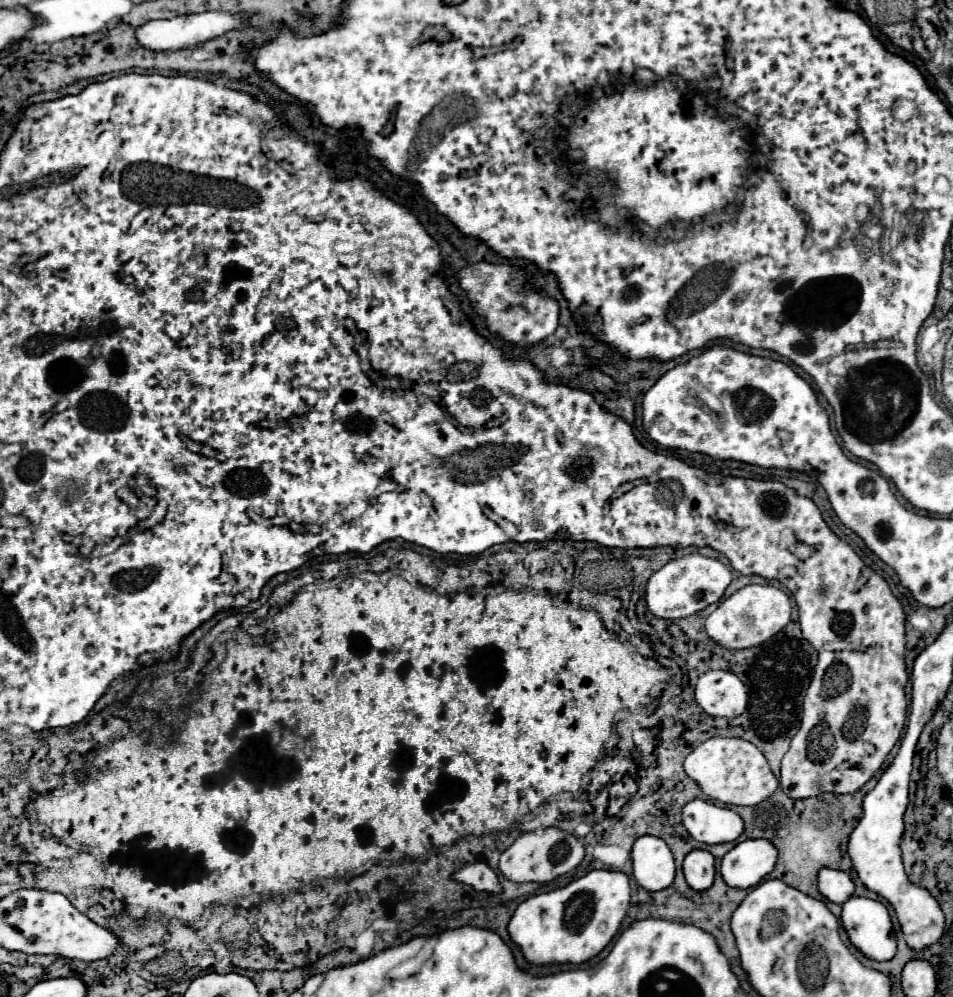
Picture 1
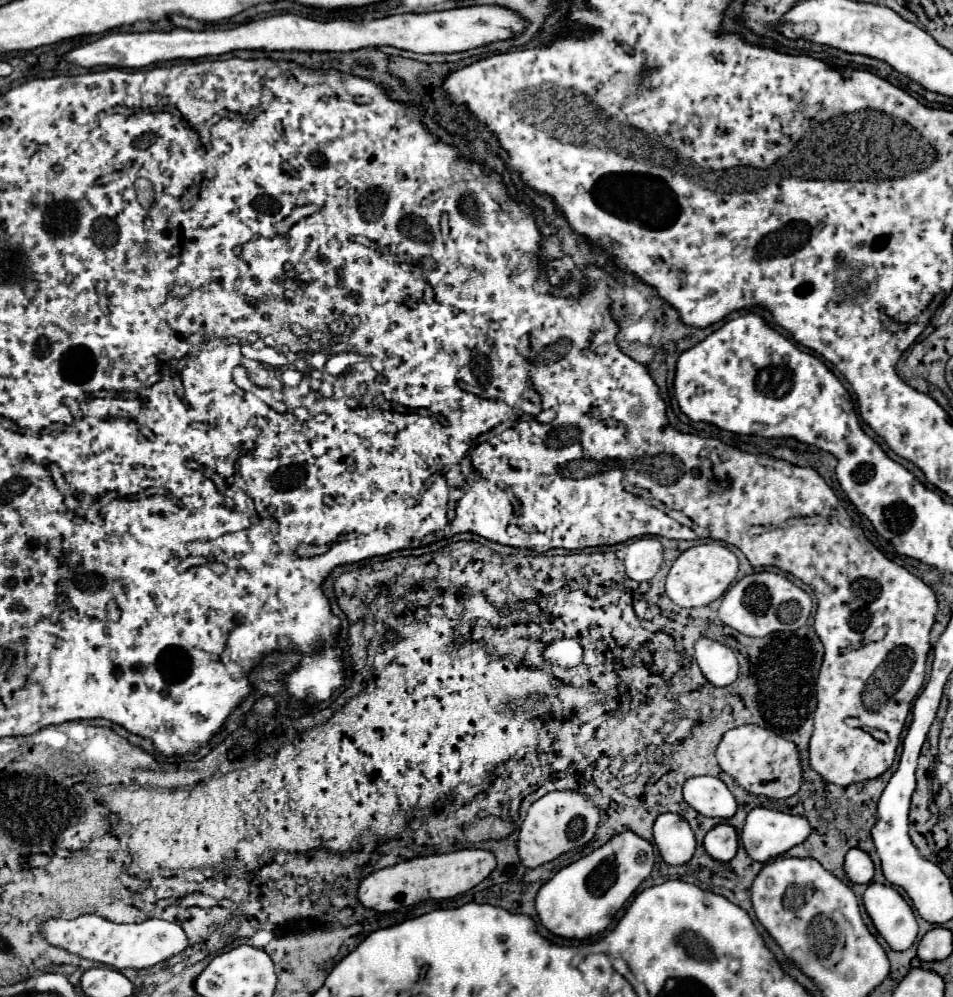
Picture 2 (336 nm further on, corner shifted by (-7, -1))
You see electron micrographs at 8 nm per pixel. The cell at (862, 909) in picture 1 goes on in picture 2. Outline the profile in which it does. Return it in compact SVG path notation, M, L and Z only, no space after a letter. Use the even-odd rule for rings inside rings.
M868 884L864 892L864 908L890 948L902 952L914 944L918 934L914 912L892 886Z

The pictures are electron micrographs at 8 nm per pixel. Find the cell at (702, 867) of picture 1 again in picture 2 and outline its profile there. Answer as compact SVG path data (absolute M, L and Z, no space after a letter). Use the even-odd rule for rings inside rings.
M728 824L714 826L704 838L706 854L718 862L730 862L738 850L738 836L736 830Z

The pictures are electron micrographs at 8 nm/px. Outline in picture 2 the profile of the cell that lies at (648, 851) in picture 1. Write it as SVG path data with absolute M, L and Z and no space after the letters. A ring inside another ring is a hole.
M672 812L658 816L654 822L654 844L662 860L670 866L686 864L696 850L696 840L688 822Z

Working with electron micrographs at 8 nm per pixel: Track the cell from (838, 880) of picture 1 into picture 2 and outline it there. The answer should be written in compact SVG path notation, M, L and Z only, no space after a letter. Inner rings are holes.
M852 848L846 854L844 872L854 884L870 884L872 876L874 876L874 864L872 864L870 856L864 850Z

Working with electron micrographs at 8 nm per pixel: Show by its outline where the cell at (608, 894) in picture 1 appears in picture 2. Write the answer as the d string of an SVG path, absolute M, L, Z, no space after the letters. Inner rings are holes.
M634 832L616 834L604 846L592 850L578 862L562 868L536 894L540 924L554 936L566 940L586 940L608 928L620 908L632 898L636 888L648 878L654 866L652 844Z

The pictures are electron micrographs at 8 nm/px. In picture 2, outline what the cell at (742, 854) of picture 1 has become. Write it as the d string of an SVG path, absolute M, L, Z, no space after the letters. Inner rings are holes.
M754 808L746 818L740 838L742 838L742 846L746 848L746 854L752 860L764 864L772 858L782 856L792 846L804 842L808 838L808 834L810 834L810 824L802 816L792 816L792 814L784 814L784 812L776 812L776 810L768 810L768 808Z

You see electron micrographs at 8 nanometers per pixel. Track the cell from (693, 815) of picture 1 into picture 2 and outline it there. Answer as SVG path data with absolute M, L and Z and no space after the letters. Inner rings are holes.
M696 776L684 782L684 800L702 816L728 820L736 814L736 800L726 784L714 776Z

